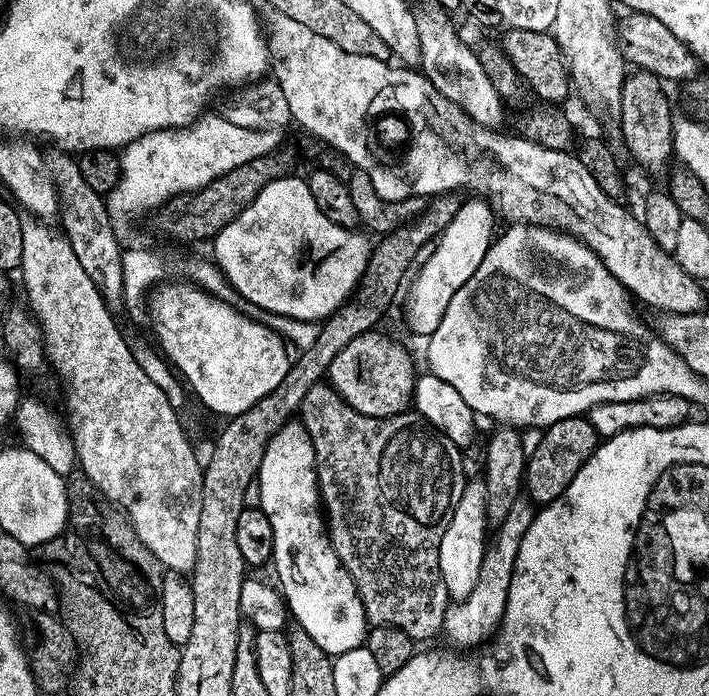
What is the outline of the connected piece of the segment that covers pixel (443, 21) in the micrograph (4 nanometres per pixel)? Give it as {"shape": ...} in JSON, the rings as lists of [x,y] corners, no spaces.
{"shape":[[[444,10],[435,11],[421,11],[416,18],[420,43],[419,67],[424,68],[423,75],[445,101],[449,100],[454,107],[461,108],[474,123],[481,124],[484,128],[498,127],[504,120],[506,105],[500,99],[498,90],[494,90],[494,82],[490,82],[479,55],[475,51],[472,53],[460,41],[455,26],[448,21],[449,13]]]}

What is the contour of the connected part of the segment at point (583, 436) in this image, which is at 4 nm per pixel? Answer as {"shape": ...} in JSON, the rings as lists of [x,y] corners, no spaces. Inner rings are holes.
{"shape":[[[571,416],[562,422],[554,422],[549,428],[543,429],[536,449],[531,449],[527,465],[524,469],[524,488],[526,496],[533,505],[543,506],[554,502],[562,495],[566,486],[578,474],[578,470],[596,452],[598,437],[587,419]]]}

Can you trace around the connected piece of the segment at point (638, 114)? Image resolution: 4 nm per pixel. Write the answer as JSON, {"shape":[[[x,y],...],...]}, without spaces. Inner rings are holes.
{"shape":[[[636,70],[633,73],[633,76],[632,73],[625,75],[622,86],[622,102],[618,113],[620,136],[624,139],[629,154],[636,159],[637,166],[645,168],[652,176],[660,176],[664,171],[669,171],[668,159],[671,161],[674,156],[672,104],[664,93],[665,81],[659,80],[653,72]]]}

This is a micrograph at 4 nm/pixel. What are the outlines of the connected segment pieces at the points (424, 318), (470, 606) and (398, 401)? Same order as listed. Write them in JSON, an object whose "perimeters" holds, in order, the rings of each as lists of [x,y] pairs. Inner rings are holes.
{"perimeters":[[[[471,199],[461,203],[454,218],[444,227],[434,247],[427,253],[428,261],[419,265],[420,273],[412,284],[412,293],[408,296],[408,324],[421,338],[430,337],[434,330],[438,330],[438,322],[442,322],[442,314],[446,314],[450,300],[462,290],[462,286],[466,286],[466,282],[470,282],[470,278],[474,278],[474,270],[482,266],[482,258],[486,258],[492,245],[497,231],[497,213],[487,200]]],[[[517,502],[514,510],[503,523],[498,526],[500,532],[491,537],[482,558],[482,570],[478,574],[478,582],[474,590],[468,595],[468,599],[453,603],[444,615],[443,635],[448,635],[452,644],[460,648],[472,648],[480,644],[484,639],[495,637],[500,619],[506,610],[506,598],[510,594],[510,578],[514,574],[514,562],[518,558],[518,546],[522,546],[522,538],[528,527],[532,525],[534,508],[531,503]]],[[[365,334],[351,340],[342,354],[330,362],[326,380],[349,408],[362,416],[385,420],[387,416],[401,415],[407,409],[404,407],[412,404],[418,371],[406,349],[384,336],[376,335]]]]}

